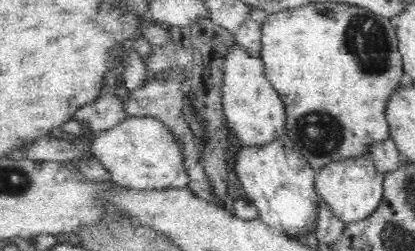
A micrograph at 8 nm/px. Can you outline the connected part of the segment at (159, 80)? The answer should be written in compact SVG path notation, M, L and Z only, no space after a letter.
M174 66L163 72L158 72L150 78L144 87L130 90L126 99L124 99L124 106L128 108L128 114L132 116L152 116L163 121L179 141L182 152L184 152L184 164L190 170L199 162L201 153L200 140L194 139L194 132L192 132L192 128L190 128L188 120L186 120L186 112L184 112L184 99L187 99L184 91L191 83L189 73L187 73L186 68L180 68L180 66Z

